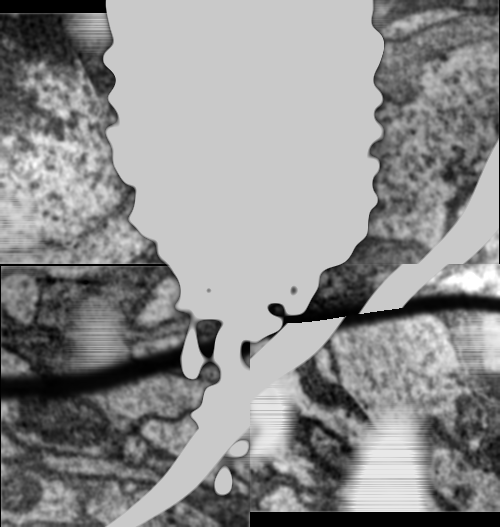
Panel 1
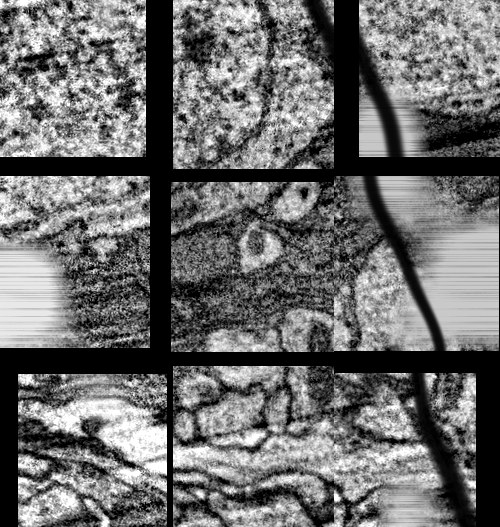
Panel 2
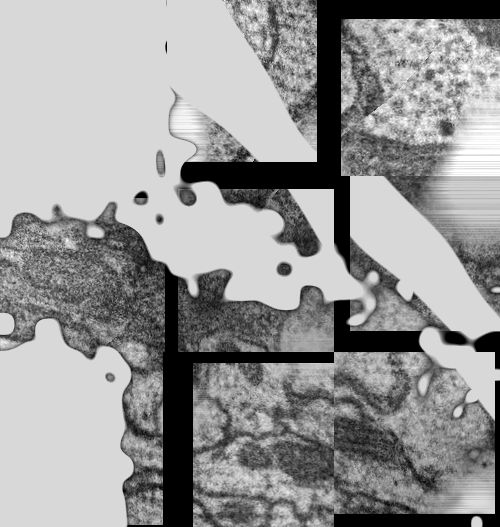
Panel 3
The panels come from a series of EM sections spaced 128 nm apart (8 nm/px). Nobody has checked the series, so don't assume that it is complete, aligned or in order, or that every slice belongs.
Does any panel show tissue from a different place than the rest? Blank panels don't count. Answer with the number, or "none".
none

